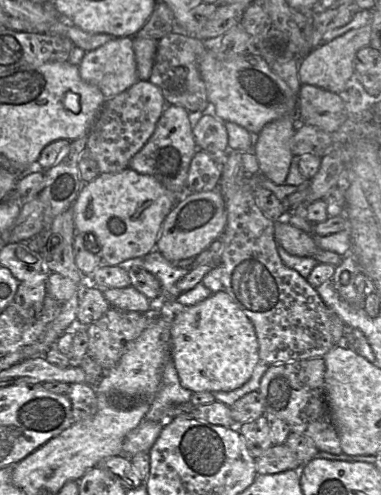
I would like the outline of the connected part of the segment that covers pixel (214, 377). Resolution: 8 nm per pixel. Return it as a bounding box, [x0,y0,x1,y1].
[170,291,260,392]

